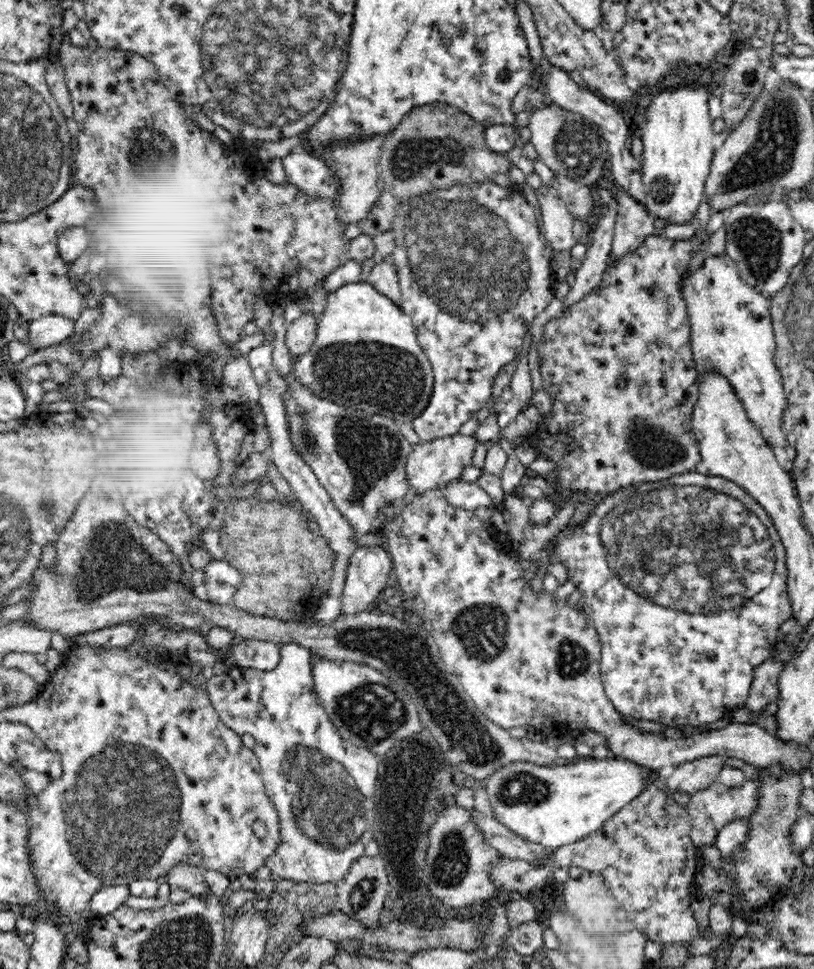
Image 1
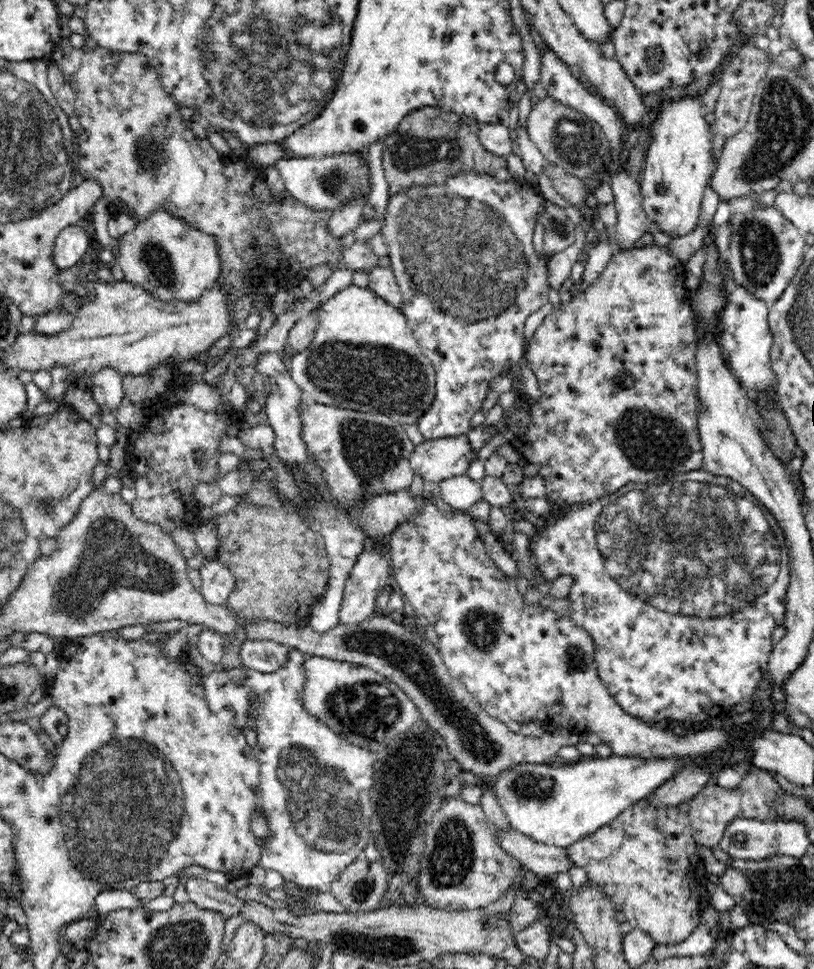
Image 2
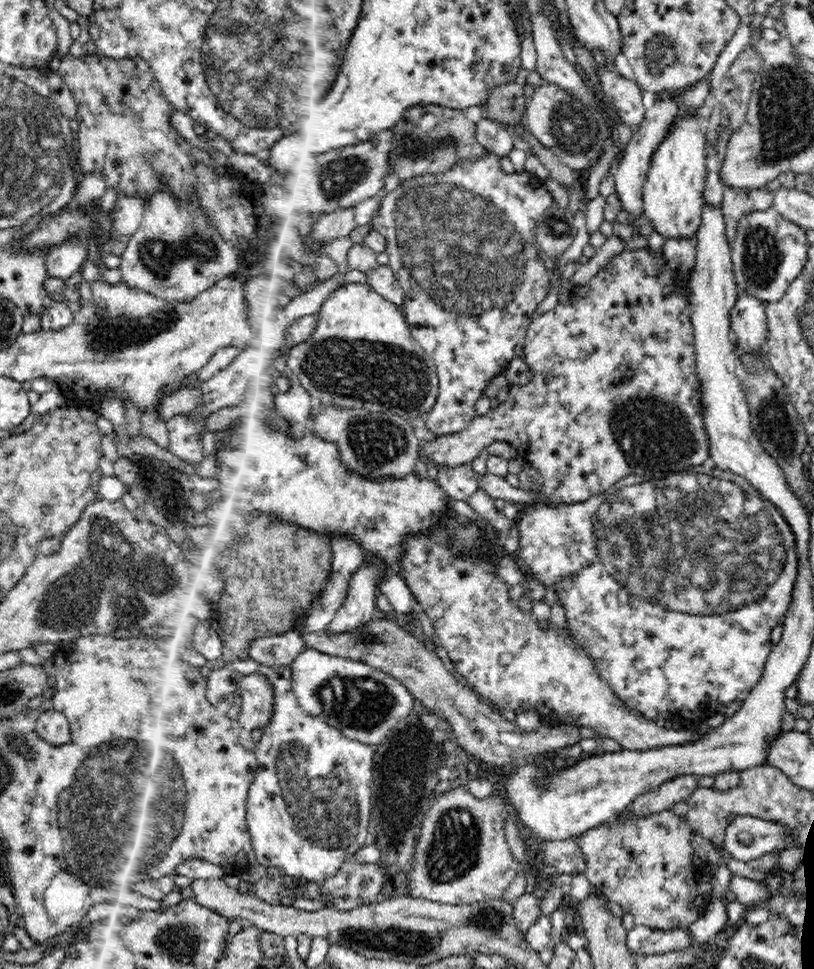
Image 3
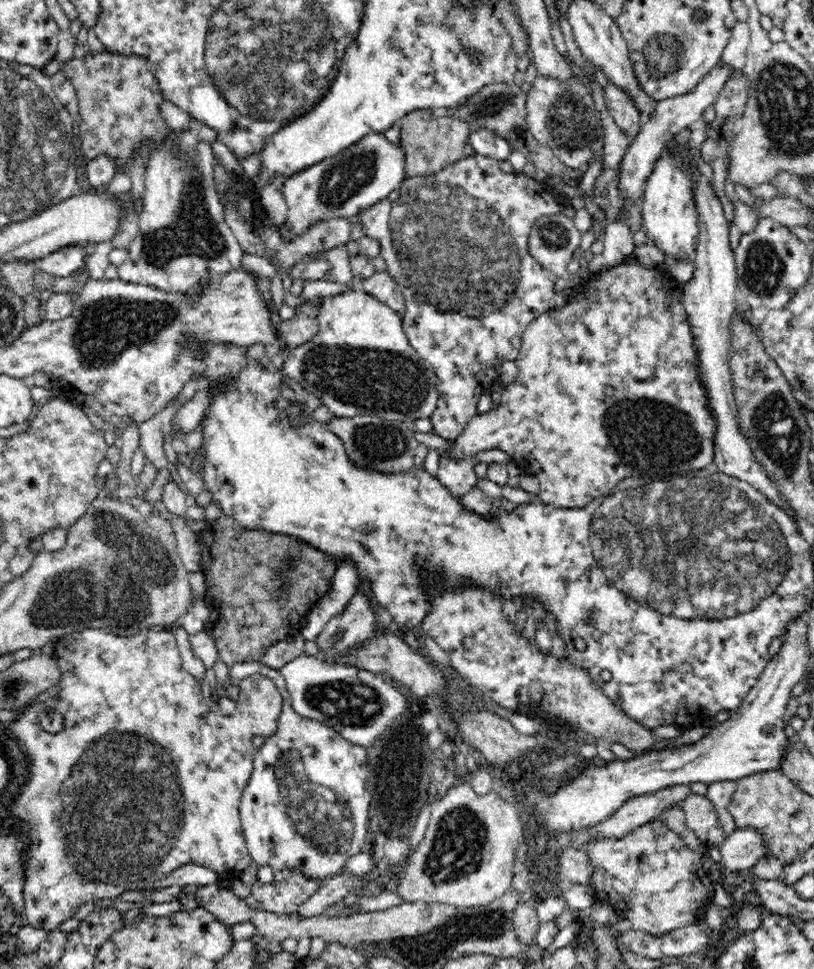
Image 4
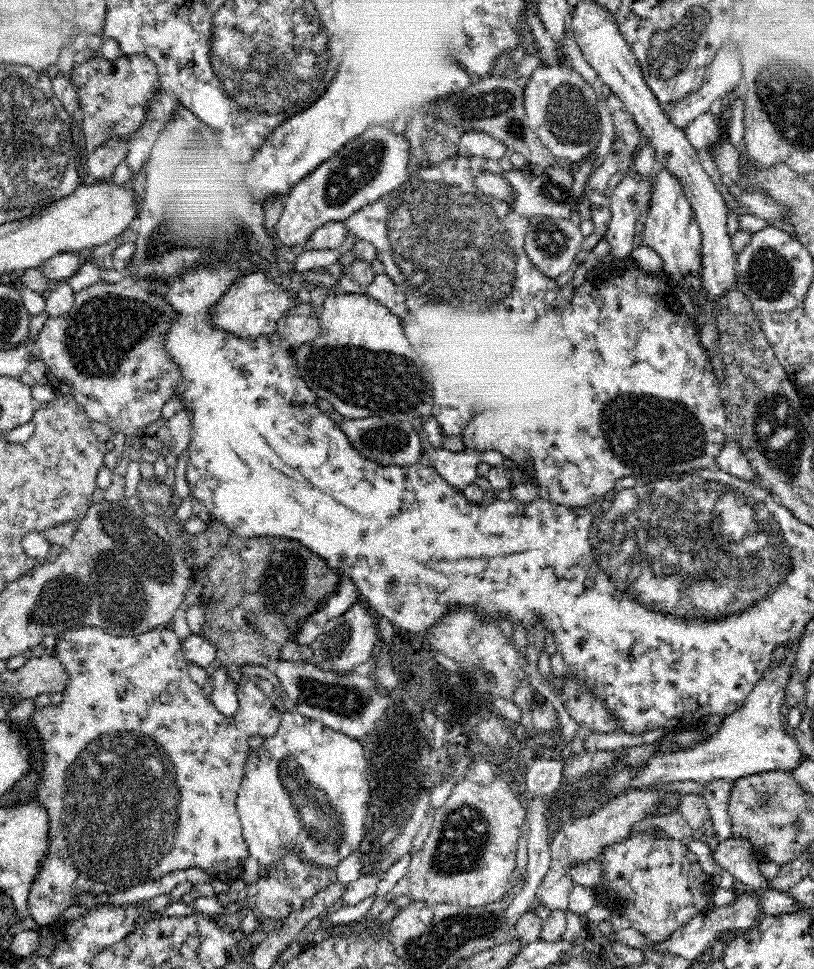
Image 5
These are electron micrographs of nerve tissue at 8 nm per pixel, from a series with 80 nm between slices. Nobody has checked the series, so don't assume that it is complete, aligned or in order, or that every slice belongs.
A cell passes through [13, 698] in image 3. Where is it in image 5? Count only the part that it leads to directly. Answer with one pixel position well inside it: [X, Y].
[44, 674]

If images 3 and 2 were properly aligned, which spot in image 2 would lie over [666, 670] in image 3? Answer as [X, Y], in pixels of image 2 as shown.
[665, 674]

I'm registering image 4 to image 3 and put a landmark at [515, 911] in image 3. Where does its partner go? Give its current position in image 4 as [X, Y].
[514, 915]

